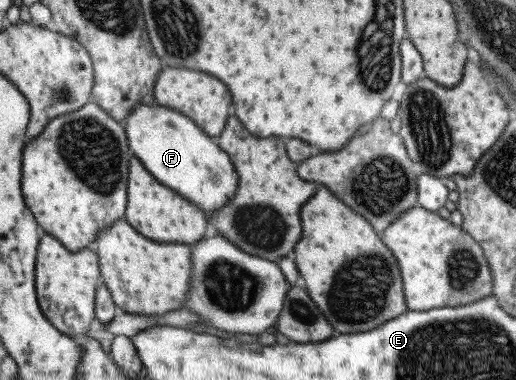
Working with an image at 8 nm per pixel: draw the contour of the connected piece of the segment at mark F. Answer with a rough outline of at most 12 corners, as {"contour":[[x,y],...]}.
{"contour":[[156,104],[125,119],[131,155],[205,216],[238,179],[191,119]]}

